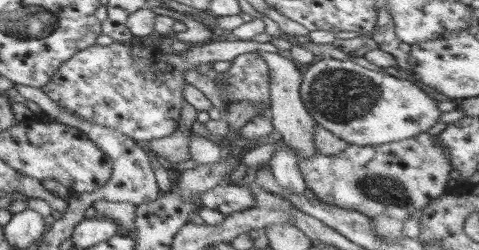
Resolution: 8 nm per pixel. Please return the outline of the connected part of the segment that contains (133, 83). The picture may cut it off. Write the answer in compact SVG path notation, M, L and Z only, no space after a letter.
M221 40L221 42L211 41L202 45L192 45L187 51L174 52L171 55L161 51L158 47L149 47L137 43L127 45L121 42L113 42L108 46L93 45L89 48L79 50L73 57L61 63L61 67L51 75L46 86L42 87L42 92L61 109L66 109L69 113L83 118L85 122L95 122L103 128L117 130L125 136L136 140L138 143L147 142L155 138L165 138L171 136L179 128L181 110L186 102L183 97L185 89L185 72L191 70L204 71L211 62L232 61L239 54L247 52L275 52L279 53L279 48L270 42L255 42L253 40Z

